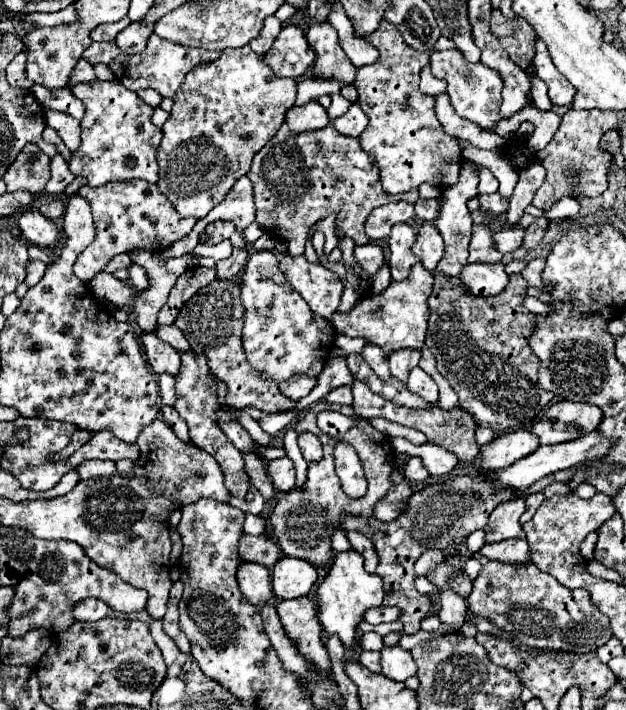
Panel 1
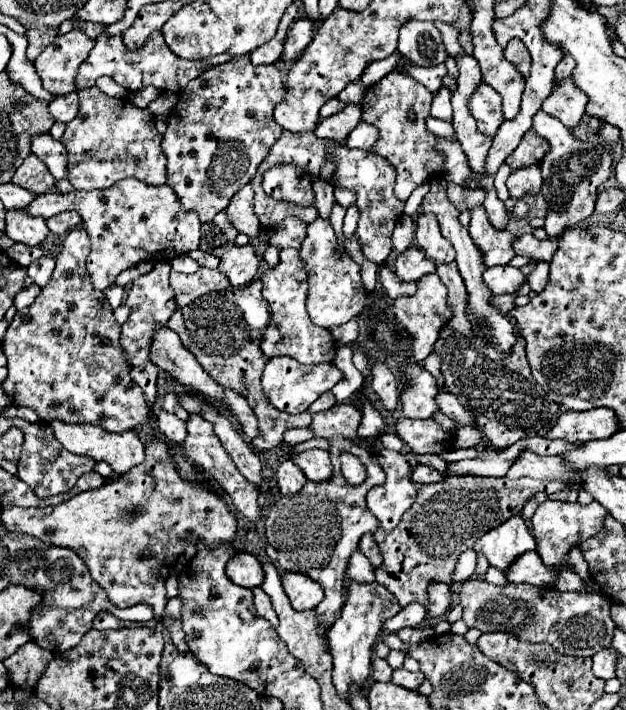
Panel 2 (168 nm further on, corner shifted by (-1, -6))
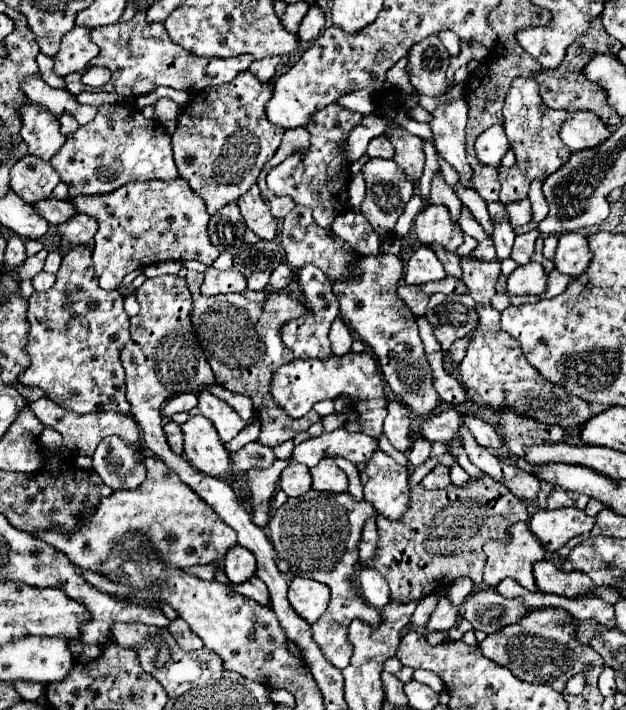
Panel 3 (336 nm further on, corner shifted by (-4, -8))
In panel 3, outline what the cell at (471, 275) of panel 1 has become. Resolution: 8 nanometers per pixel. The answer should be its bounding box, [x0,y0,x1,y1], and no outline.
[506,264,546,296]

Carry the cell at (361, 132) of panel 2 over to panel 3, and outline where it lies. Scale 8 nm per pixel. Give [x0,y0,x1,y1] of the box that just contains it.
[366,136,394,158]

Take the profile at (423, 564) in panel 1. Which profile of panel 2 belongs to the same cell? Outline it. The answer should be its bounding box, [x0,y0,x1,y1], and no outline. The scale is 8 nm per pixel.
[427,582,453,620]

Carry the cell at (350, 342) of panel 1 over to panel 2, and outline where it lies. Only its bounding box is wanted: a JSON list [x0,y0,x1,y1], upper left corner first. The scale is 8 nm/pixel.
[395,248,435,282]

